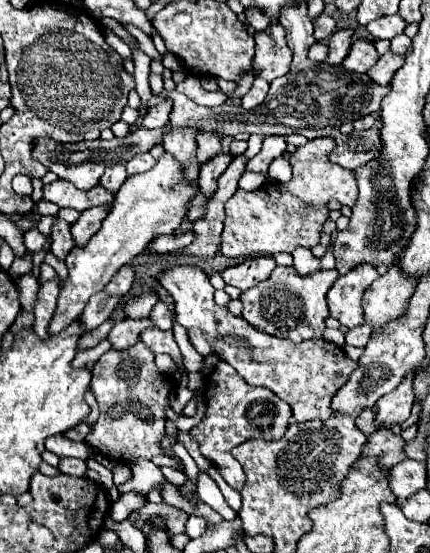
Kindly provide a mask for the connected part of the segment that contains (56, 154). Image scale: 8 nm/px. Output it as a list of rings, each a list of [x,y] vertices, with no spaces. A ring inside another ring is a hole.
[[[164,128],[160,130],[136,130],[136,132],[130,132],[126,138],[112,138],[112,140],[82,140],[82,142],[56,142],[56,140],[50,140],[50,138],[36,138],[34,140],[34,148],[32,148],[32,158],[46,164],[46,168],[50,172],[54,172],[58,178],[62,180],[68,180],[72,182],[76,188],[80,190],[90,190],[92,186],[98,184],[102,172],[106,170],[106,166],[110,164],[116,164],[120,160],[128,162],[132,156],[140,154],[140,152],[148,152],[154,144],[162,142],[162,132]]]

